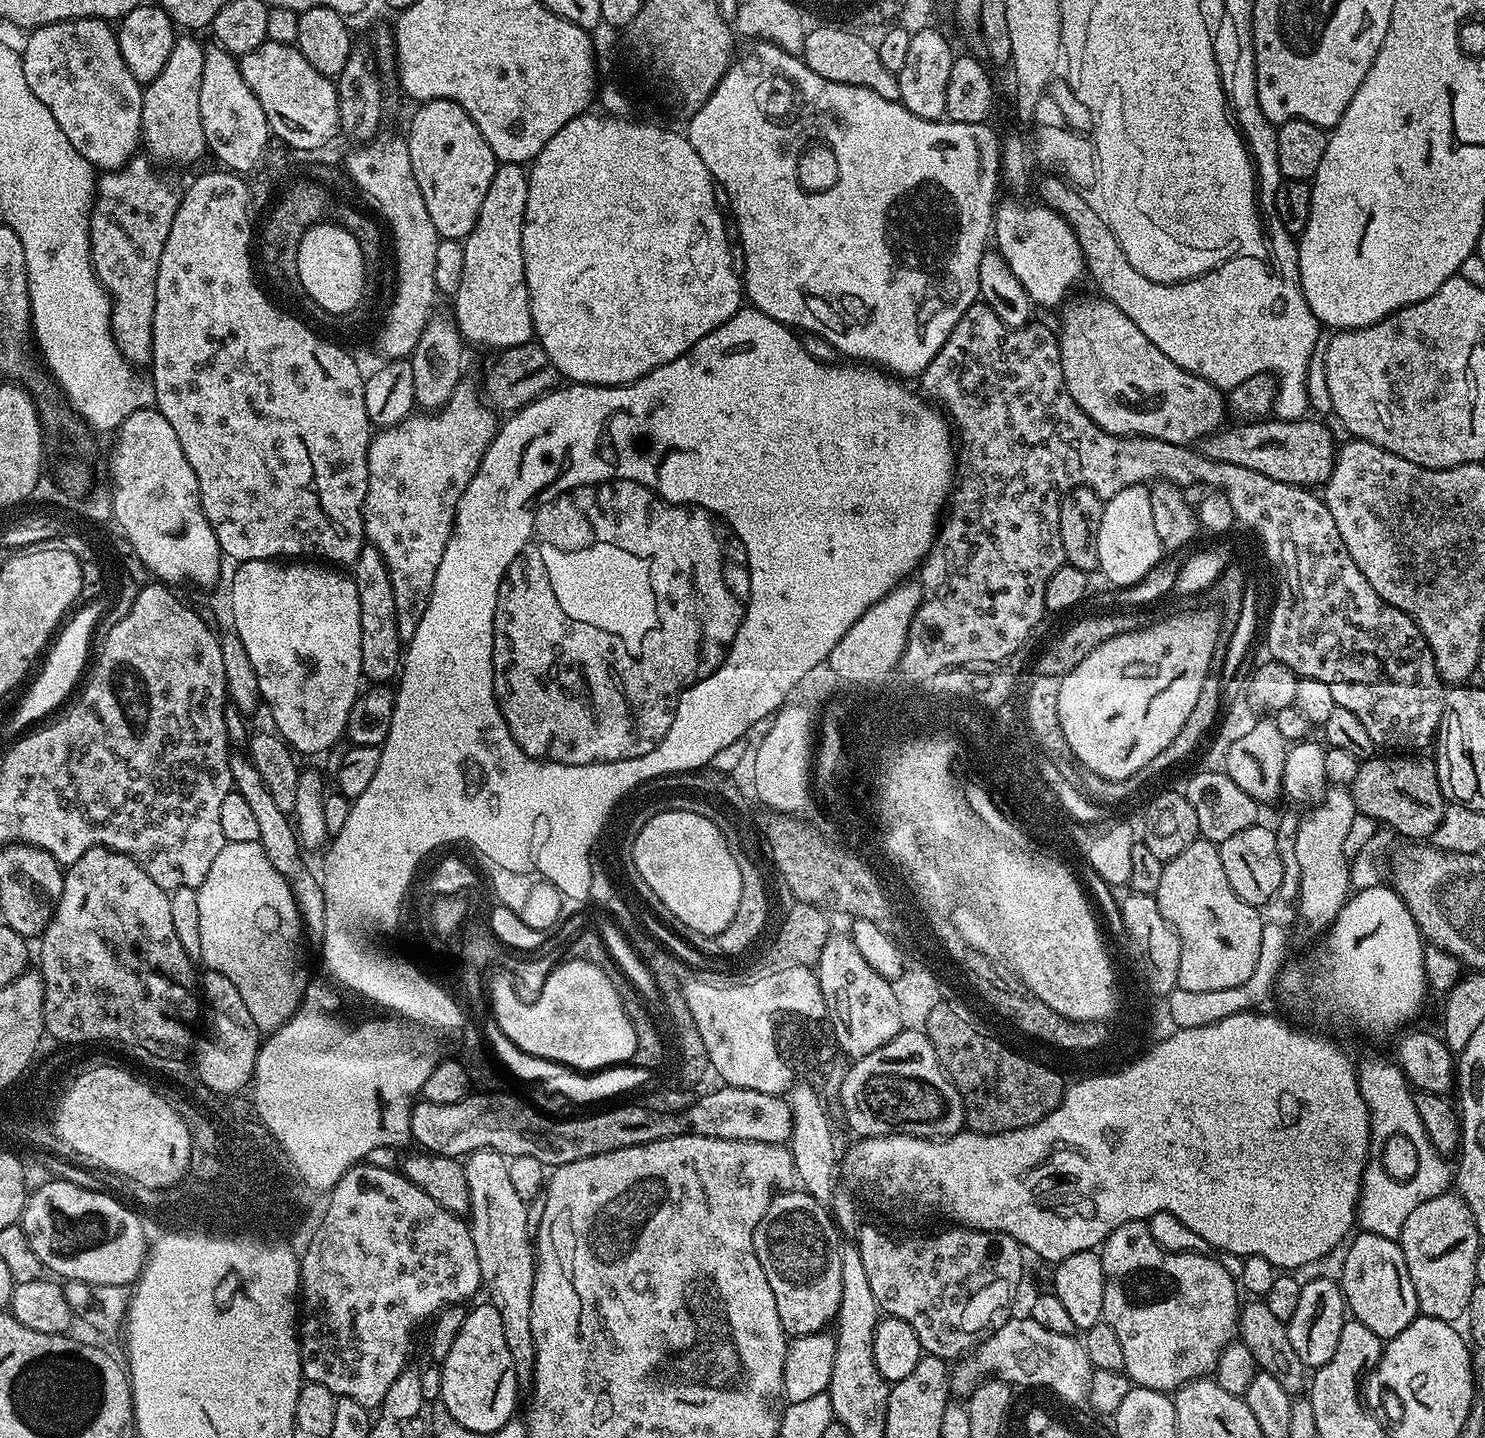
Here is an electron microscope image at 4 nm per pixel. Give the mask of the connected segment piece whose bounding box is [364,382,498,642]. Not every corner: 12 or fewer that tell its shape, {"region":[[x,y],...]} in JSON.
{"region":[[468,382],[368,447],[364,534],[414,638],[498,427]]}

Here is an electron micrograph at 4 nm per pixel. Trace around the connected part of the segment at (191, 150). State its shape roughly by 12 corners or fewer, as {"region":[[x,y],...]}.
{"region":[[177,35],[144,88],[140,135],[161,165],[208,143],[198,114],[205,45]]}

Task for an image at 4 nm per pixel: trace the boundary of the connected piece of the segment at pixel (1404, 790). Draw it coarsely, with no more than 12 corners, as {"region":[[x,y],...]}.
{"region":[[1376,754],[1356,811],[1424,842],[1446,807],[1436,761]]}

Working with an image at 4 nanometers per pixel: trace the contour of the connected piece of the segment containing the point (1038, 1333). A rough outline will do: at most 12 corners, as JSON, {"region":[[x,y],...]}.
{"region":[[1008,1318],[955,1361],[950,1388],[1052,1387],[1076,1404],[1093,1371],[1076,1336]]}

